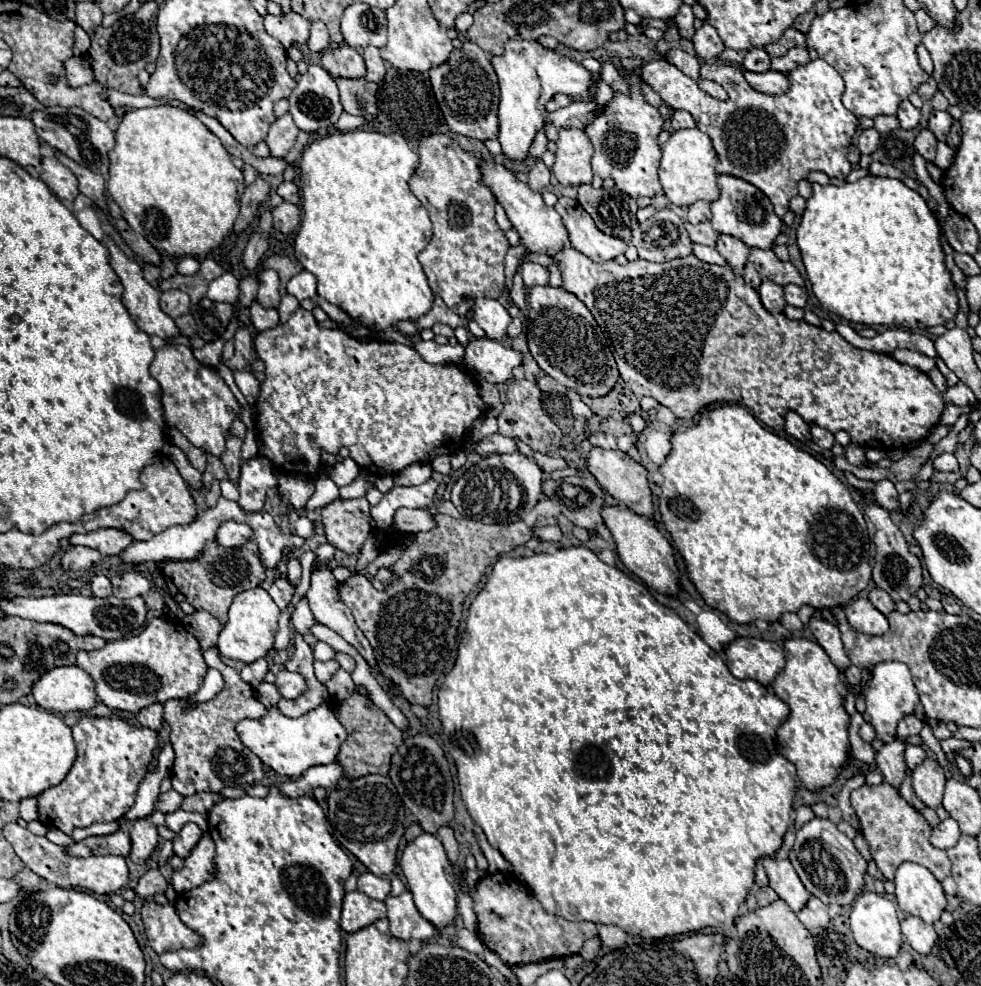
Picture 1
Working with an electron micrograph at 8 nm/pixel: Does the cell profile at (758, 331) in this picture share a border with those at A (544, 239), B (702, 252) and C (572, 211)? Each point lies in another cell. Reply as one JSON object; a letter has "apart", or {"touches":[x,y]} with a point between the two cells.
{"A":{"touches":[559,249]},"B":{"touches":[709,263]},"C":{"touches":[587,255]}}

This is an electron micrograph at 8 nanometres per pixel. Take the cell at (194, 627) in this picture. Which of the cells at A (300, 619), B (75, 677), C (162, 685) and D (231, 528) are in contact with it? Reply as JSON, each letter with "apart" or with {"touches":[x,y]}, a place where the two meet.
{"A":"apart","B":"apart","C":{"touches":[192,635]},"D":"apart"}

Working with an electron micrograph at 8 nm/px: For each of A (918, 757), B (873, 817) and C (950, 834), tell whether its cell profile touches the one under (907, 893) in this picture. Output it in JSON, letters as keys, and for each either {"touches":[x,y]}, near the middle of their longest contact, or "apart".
{"A":"apart","B":{"touches":[919,865]},"C":"apart"}

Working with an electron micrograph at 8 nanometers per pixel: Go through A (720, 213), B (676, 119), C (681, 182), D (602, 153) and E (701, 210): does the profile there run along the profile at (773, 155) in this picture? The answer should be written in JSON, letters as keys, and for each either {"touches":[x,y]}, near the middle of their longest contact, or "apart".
{"A":{"touches":[757,189]},"B":{"touches":[689,113]},"C":{"touches":[713,147]},"D":{"touches":[640,76]},"E":"apart"}

